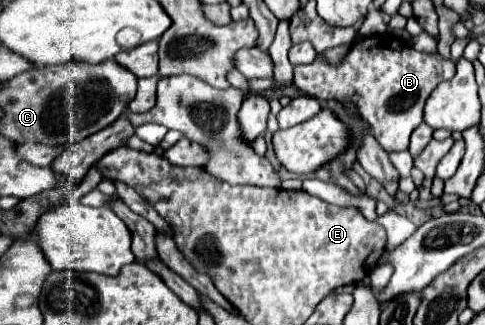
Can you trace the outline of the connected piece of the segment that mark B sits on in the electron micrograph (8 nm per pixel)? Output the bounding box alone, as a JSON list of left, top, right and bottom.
[294,35,454,153]

